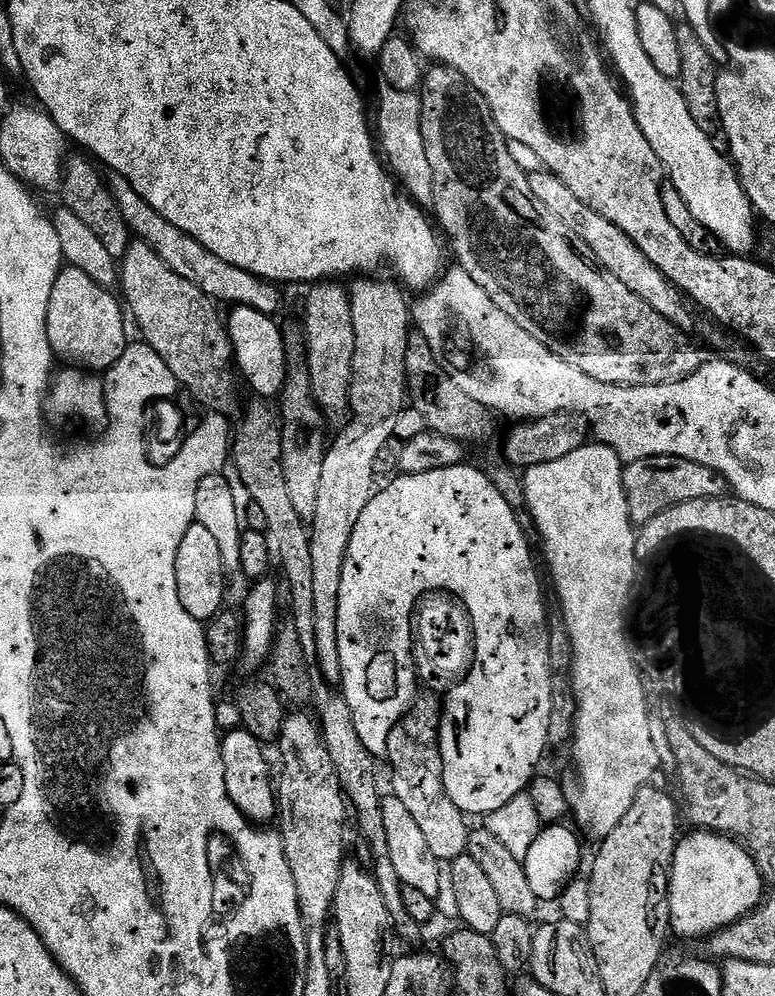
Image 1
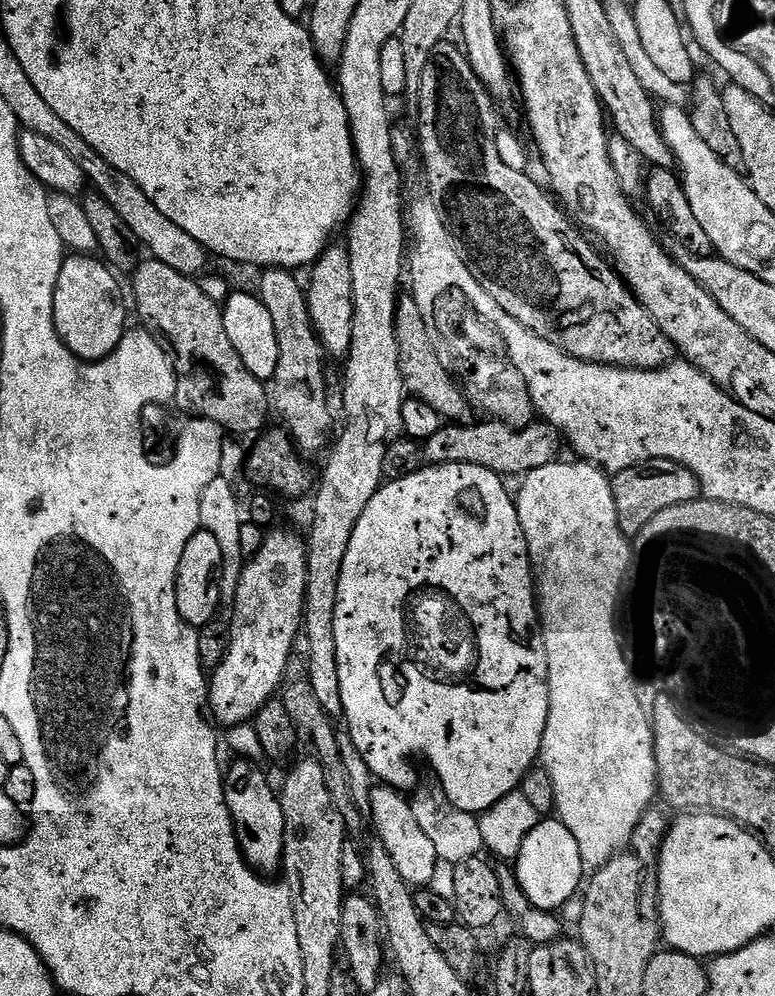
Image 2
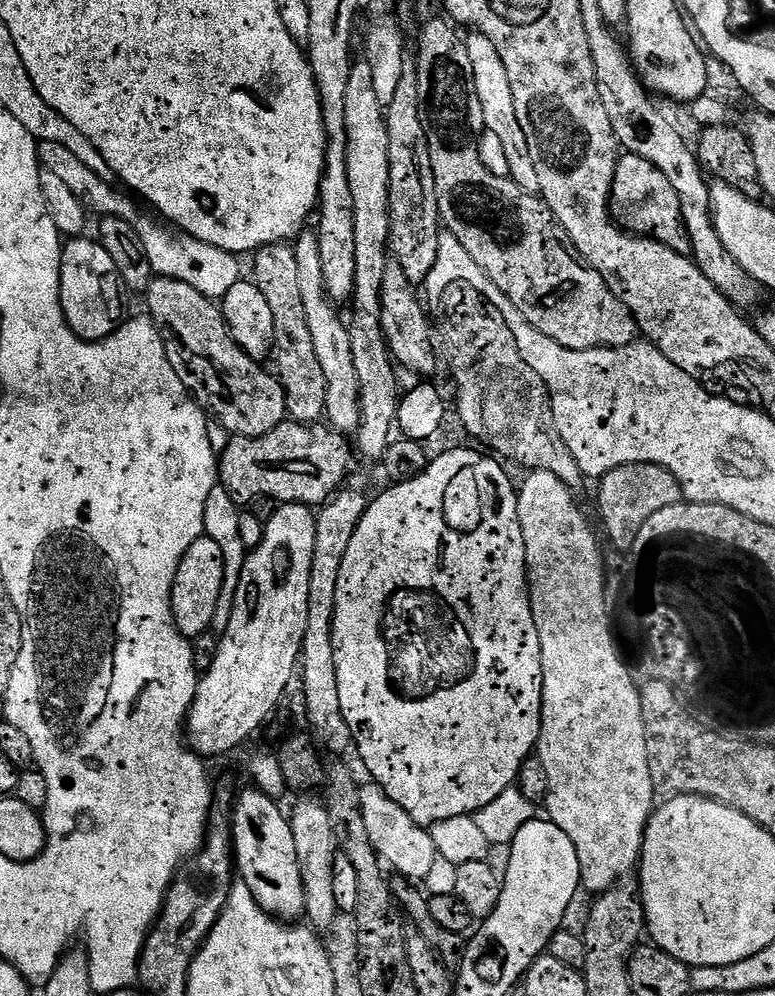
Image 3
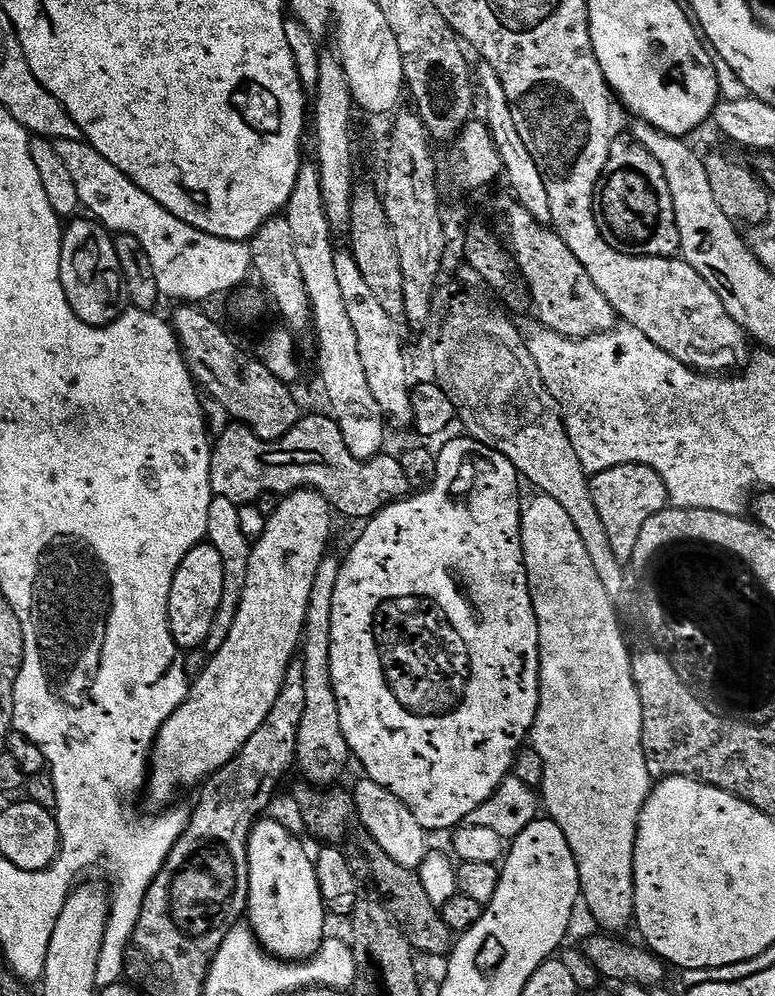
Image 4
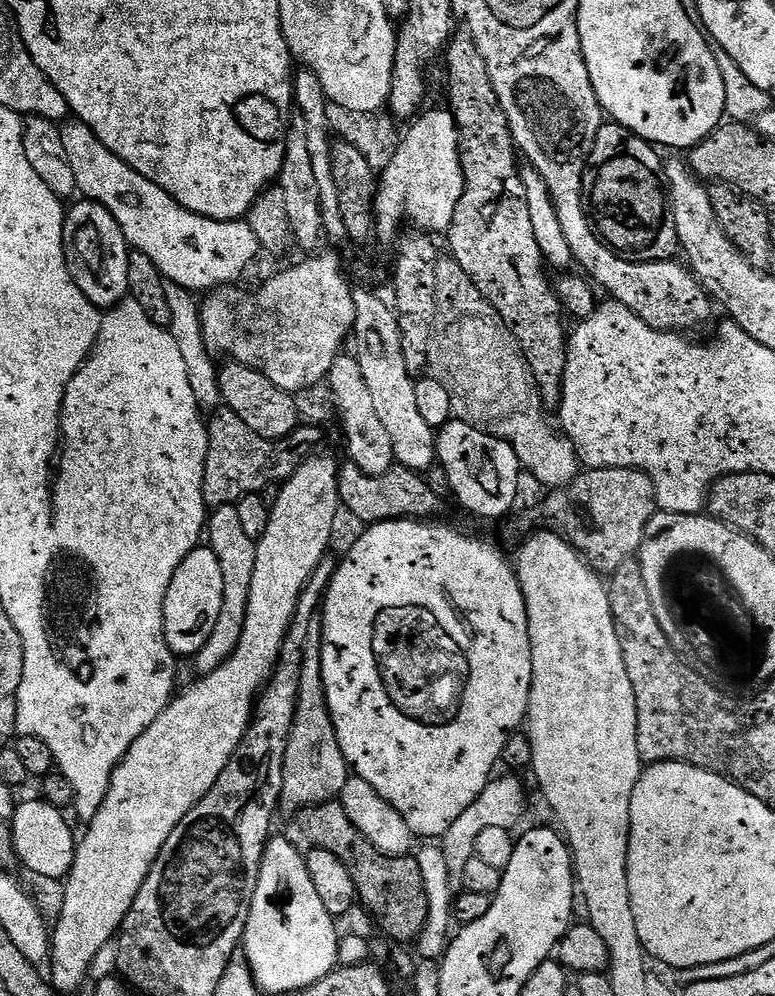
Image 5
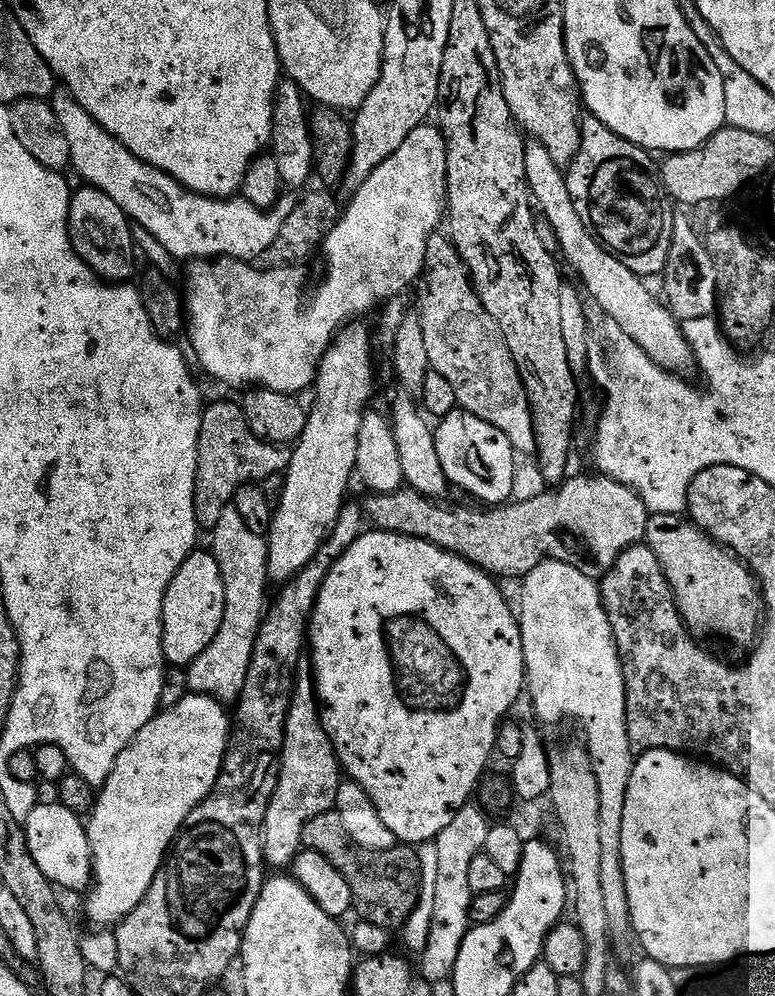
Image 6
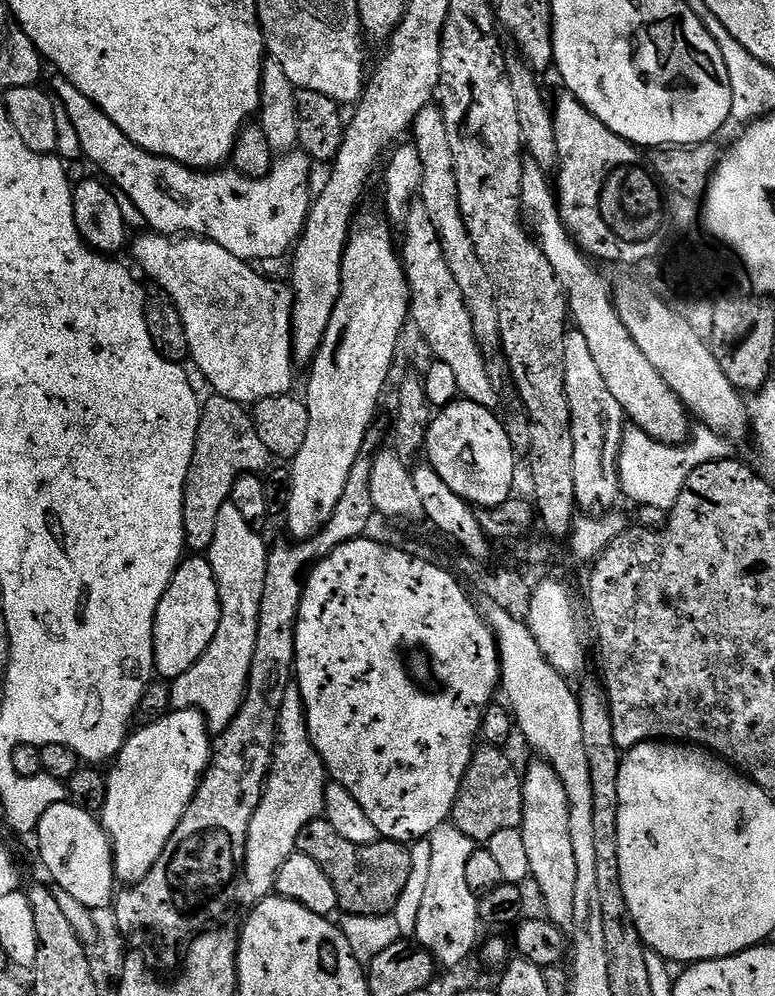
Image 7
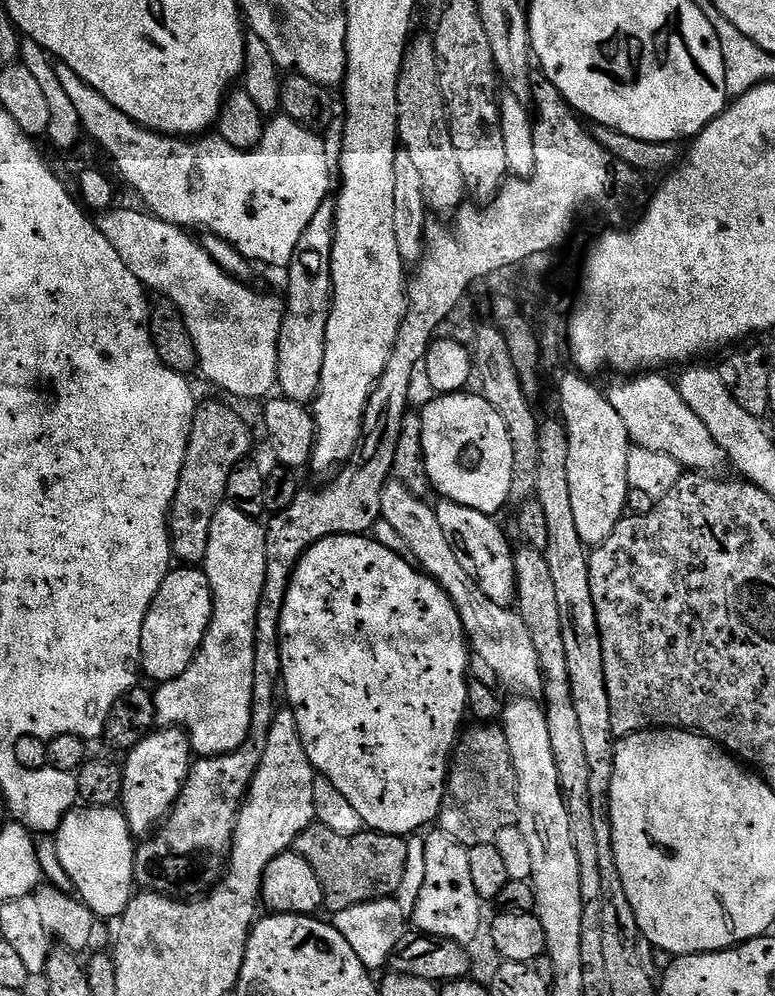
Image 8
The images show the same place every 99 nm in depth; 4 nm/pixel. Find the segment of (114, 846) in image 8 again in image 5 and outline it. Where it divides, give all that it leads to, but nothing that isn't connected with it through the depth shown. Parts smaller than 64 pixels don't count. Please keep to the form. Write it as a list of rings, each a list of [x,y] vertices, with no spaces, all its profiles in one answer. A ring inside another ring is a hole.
[[[43,798],[28,800],[25,804],[17,803],[15,811],[11,813],[10,823],[16,857],[21,865],[25,864],[36,876],[63,881],[74,866],[78,836],[77,833],[72,833],[72,828],[64,816],[67,815],[61,809],[55,808]]]

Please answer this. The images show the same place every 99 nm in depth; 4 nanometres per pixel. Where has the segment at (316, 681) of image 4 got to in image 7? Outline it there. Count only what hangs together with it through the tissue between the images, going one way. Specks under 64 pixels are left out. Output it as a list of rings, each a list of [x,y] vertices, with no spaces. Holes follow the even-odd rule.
[[[293,686],[286,690],[286,698],[282,698],[282,710],[278,710],[276,754],[272,758],[272,769],[268,771],[258,810],[254,810],[254,818],[250,818],[248,827],[242,869],[242,900],[248,906],[255,906],[275,893],[278,870],[282,870],[282,862],[286,862],[286,858],[296,851],[296,839],[298,834],[302,834],[302,826],[321,819],[324,791],[328,783],[328,770],[310,739],[304,700],[300,696],[300,689]]]

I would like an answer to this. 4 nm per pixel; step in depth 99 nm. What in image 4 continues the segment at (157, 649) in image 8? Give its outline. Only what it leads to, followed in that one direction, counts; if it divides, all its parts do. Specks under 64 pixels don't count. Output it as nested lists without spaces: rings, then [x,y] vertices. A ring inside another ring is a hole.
[[[195,544],[190,554],[182,558],[182,566],[178,566],[170,586],[168,603],[170,634],[180,649],[203,649],[207,645],[210,626],[214,626],[214,614],[218,614],[218,606],[222,606],[223,581],[222,558],[212,544]]]

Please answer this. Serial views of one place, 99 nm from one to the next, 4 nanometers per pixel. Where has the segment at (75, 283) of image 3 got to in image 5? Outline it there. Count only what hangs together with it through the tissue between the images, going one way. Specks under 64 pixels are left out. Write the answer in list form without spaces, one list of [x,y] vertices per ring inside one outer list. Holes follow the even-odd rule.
[[[77,199],[64,218],[64,253],[70,274],[94,306],[111,310],[129,295],[130,245],[122,234],[122,226],[114,222],[114,214],[93,200]]]

